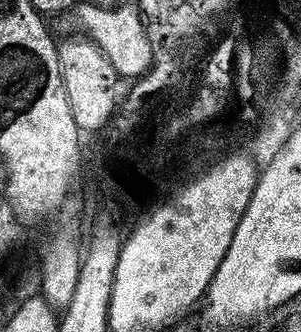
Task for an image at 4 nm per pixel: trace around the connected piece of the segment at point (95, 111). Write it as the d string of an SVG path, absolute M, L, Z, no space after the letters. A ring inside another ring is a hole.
M87 38L78 40L60 40L58 65L61 67L62 84L69 99L70 111L74 116L79 131L96 132L105 127L113 119L117 111L118 95L116 82L118 75L114 66L107 60L106 54Z

